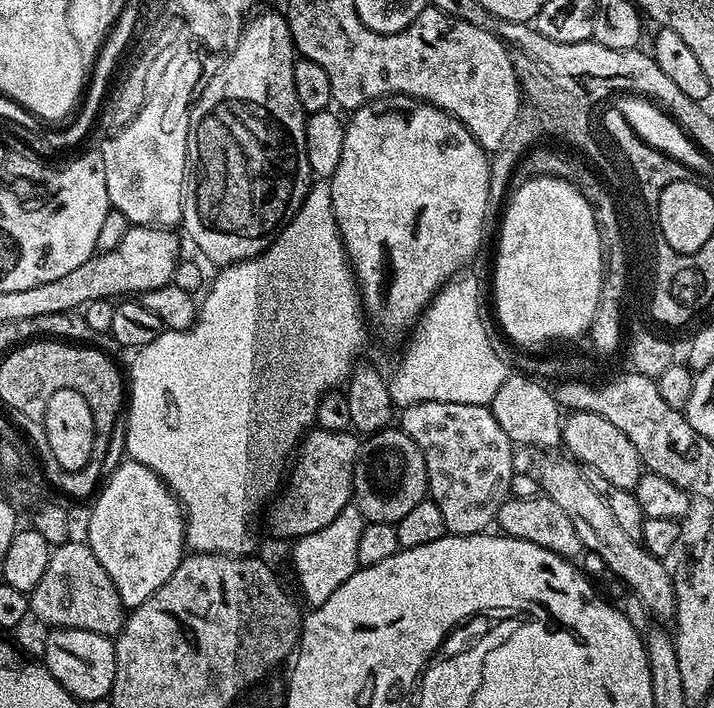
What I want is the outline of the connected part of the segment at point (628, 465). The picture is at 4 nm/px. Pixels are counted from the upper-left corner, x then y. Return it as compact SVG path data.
M569 411L560 425L560 438L563 447L568 447L567 455L584 468L596 468L598 474L614 482L614 486L635 489L642 475L642 461L634 442L630 442L614 422L606 422L606 418L590 411Z

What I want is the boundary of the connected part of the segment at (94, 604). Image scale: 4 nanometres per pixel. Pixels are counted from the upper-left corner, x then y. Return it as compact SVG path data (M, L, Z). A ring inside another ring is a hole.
M84 542L57 544L51 549L46 562L46 571L42 574L42 579L38 581L38 586L30 593L30 612L33 617L37 616L42 623L48 624L47 626L52 628L90 630L94 634L102 634L109 638L120 635L126 619L126 609L110 574L106 574L106 570L98 562L98 558L94 558L91 548Z

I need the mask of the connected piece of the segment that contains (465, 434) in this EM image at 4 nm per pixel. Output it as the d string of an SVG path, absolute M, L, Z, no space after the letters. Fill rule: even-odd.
M419 400L399 409L401 432L407 432L422 450L428 475L428 496L442 512L445 529L454 536L479 536L493 527L499 506L507 500L512 490L512 448L513 441L498 426L491 407L482 404L463 404L462 402L438 402Z

